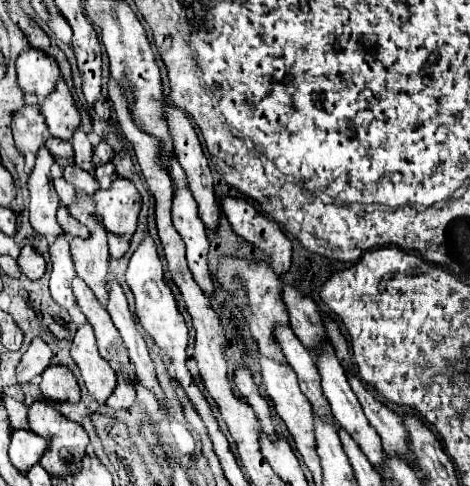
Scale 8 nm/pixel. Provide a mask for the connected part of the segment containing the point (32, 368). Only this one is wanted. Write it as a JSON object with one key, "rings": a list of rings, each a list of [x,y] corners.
{"rings":[[[33,338],[31,346],[23,354],[19,366],[17,366],[17,382],[29,382],[35,376],[39,376],[47,366],[51,364],[51,350],[41,338]]]}

